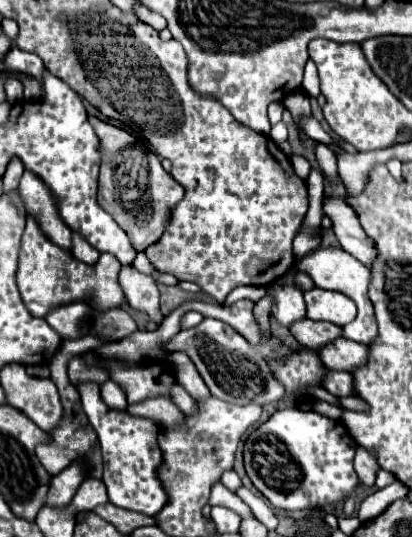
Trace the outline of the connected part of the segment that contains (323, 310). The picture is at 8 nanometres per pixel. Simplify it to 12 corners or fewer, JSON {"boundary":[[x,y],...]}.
{"boundary":[[305,291],[309,319],[339,327],[357,315],[355,303],[337,291]]}

